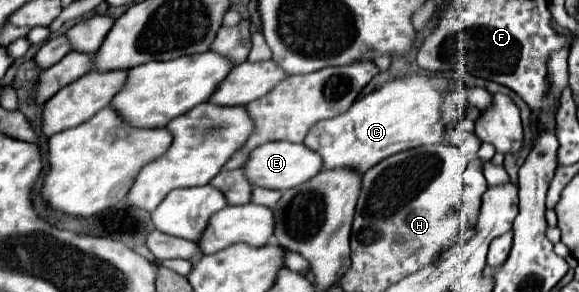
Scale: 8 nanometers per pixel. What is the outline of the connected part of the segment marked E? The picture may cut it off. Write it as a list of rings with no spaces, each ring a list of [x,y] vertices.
[[[289,141],[265,143],[263,147],[257,147],[251,153],[251,159],[245,163],[245,173],[255,187],[267,187],[267,189],[279,189],[279,191],[297,187],[299,183],[313,179],[321,171],[323,171],[323,159],[319,153],[311,151],[303,143],[289,143]]]

